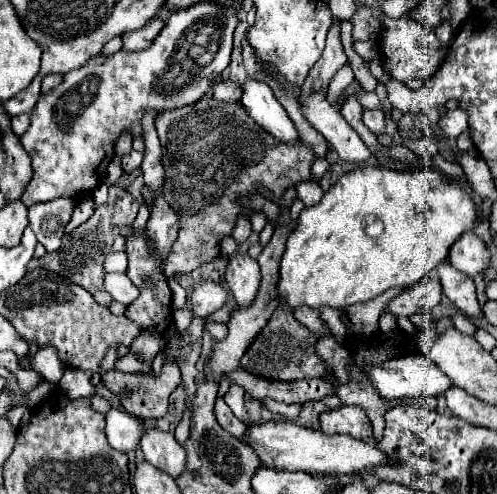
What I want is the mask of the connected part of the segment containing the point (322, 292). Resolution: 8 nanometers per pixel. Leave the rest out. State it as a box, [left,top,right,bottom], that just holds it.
[279,166,477,310]

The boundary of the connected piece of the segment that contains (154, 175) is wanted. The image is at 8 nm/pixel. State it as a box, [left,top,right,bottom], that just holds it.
[141,112,163,194]

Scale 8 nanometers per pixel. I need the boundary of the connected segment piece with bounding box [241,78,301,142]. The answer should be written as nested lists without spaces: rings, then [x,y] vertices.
[[[247,78],[243,84],[243,96],[241,104],[249,112],[249,116],[271,136],[275,136],[281,142],[299,142],[301,136],[283,110],[283,106],[275,100],[273,90],[265,82],[257,82],[253,78]]]

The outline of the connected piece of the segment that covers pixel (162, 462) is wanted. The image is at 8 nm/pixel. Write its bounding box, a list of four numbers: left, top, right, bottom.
[141,430,185,478]

